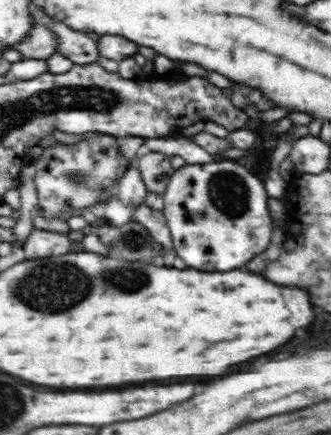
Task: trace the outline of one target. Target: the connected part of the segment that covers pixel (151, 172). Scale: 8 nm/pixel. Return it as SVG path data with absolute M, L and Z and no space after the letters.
M142 152L135 164L150 193L163 194L166 191L170 177L175 172L170 157L159 152Z

